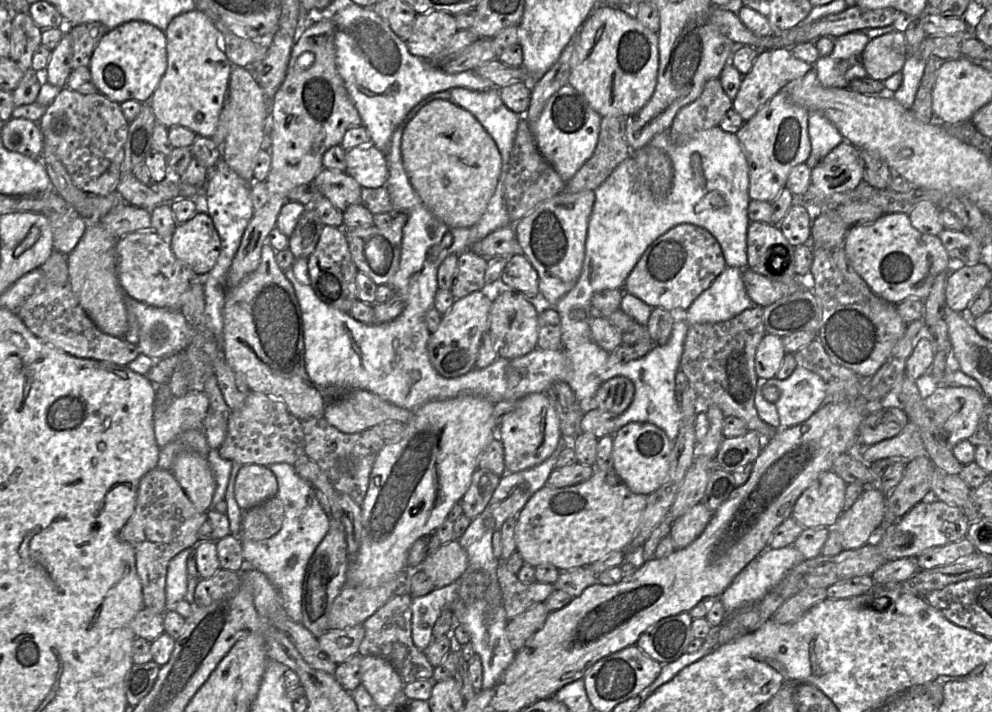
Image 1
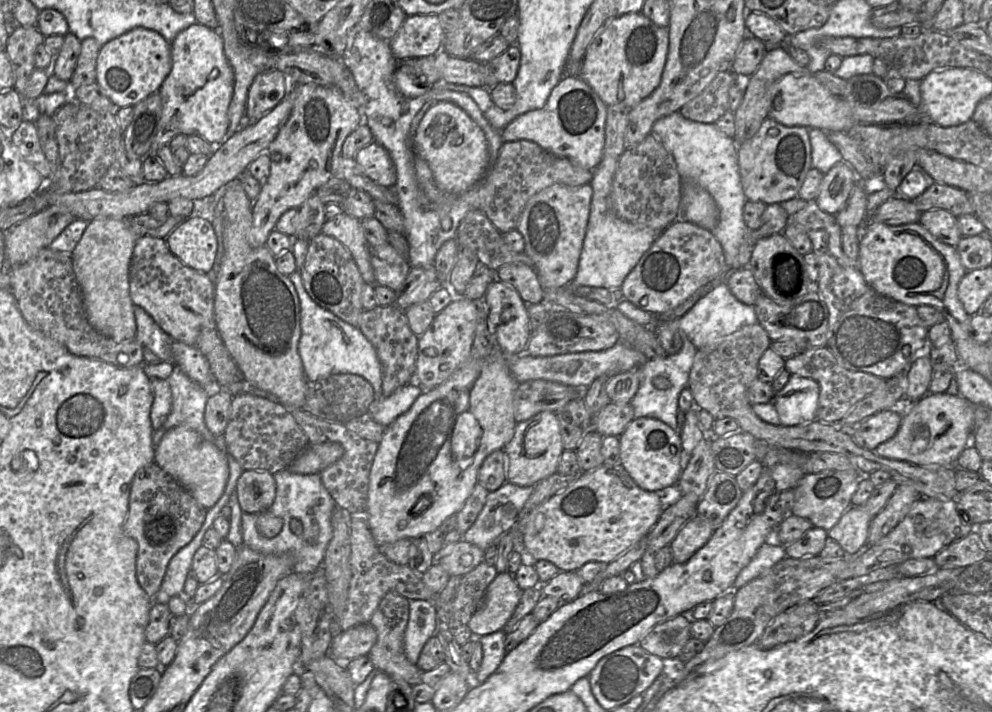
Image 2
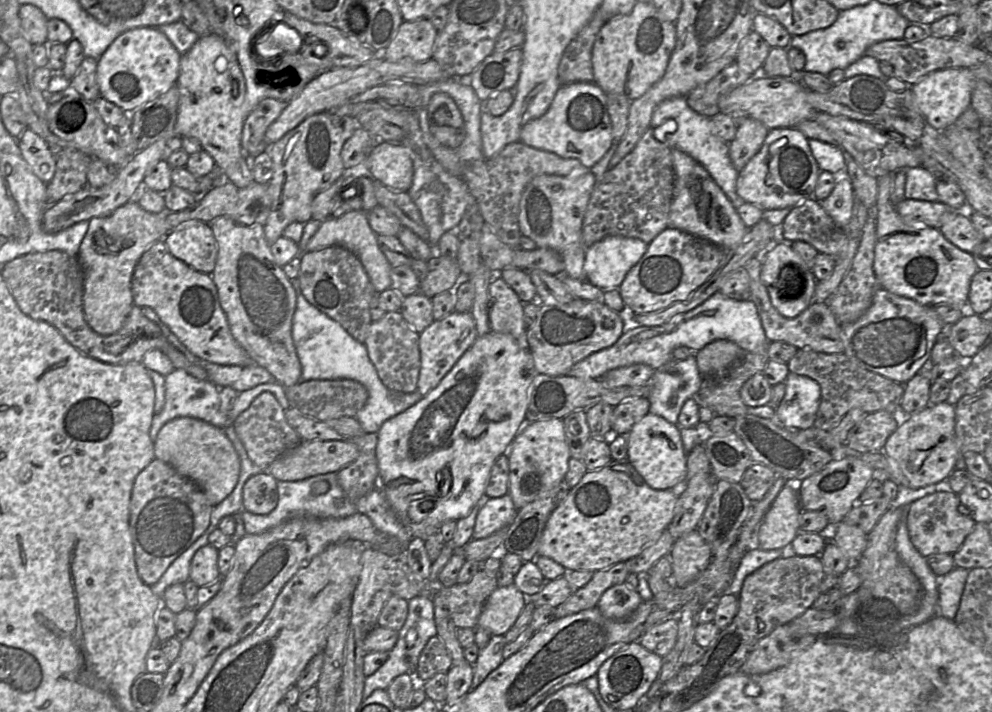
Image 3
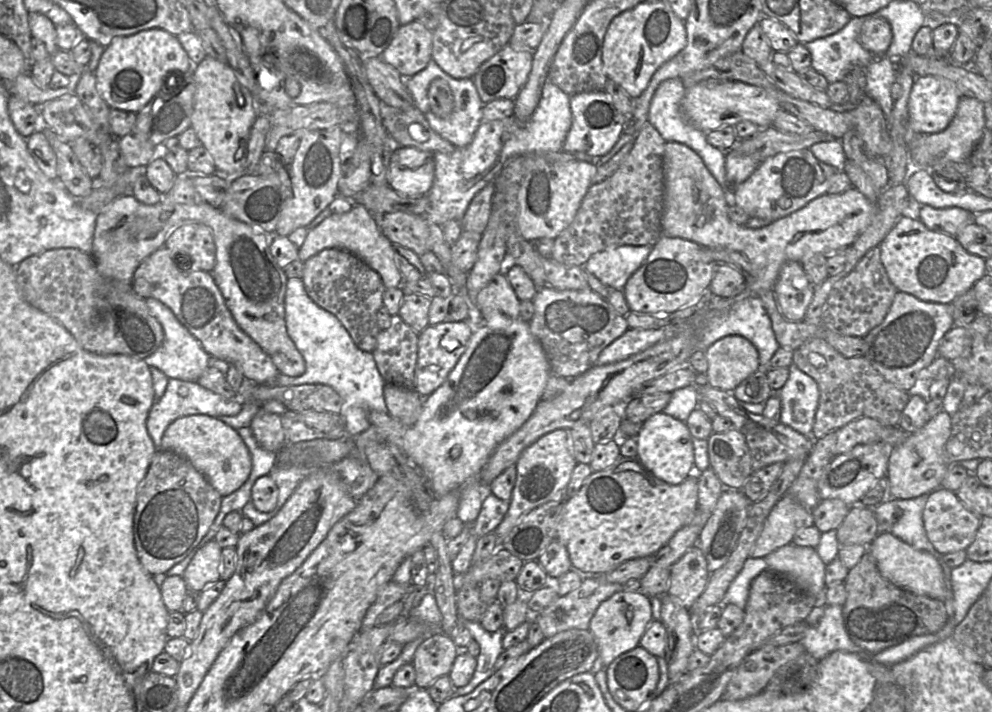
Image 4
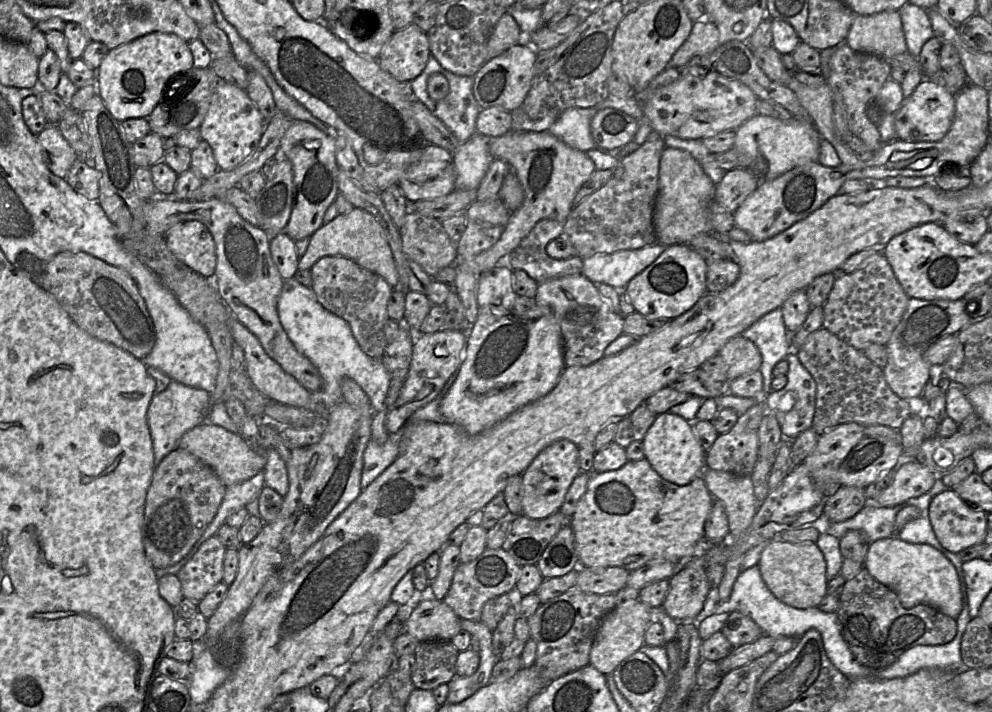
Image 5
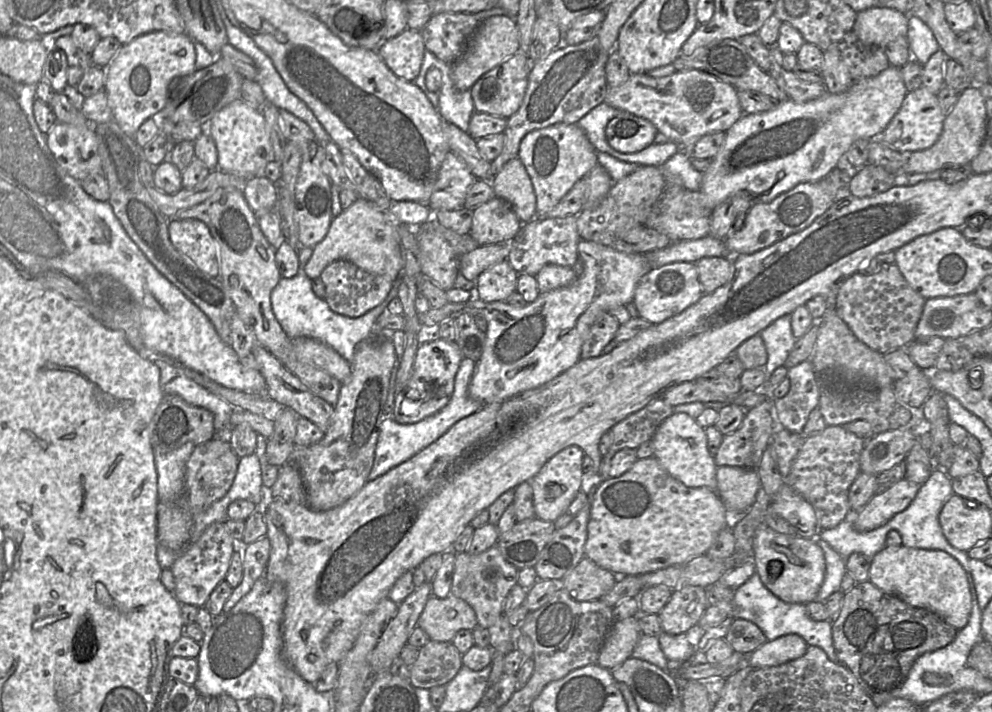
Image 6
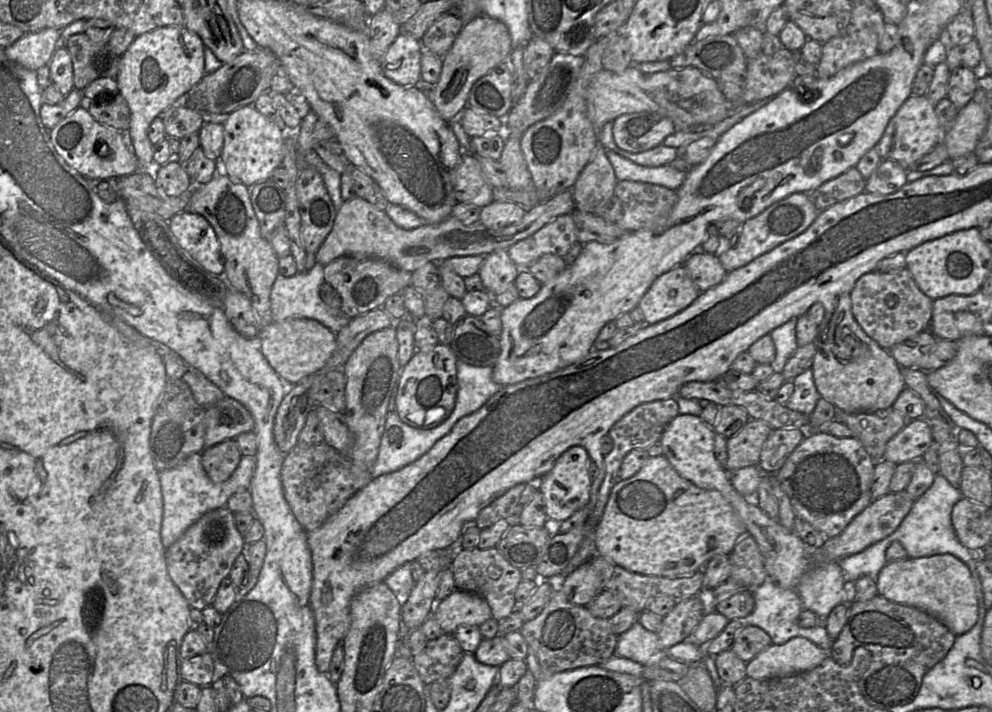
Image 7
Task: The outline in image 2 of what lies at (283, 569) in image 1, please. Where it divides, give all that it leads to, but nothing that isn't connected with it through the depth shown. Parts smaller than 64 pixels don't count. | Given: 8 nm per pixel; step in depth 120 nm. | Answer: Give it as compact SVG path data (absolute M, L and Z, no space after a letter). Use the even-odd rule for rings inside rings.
M286 468L275 473L274 478L276 497L270 511L283 520L283 527L278 535L267 538L256 527L259 513L243 512L243 546L263 554L288 557L292 573L313 573L322 566L325 550L333 536L331 517L335 501L322 484L319 474L296 474Z

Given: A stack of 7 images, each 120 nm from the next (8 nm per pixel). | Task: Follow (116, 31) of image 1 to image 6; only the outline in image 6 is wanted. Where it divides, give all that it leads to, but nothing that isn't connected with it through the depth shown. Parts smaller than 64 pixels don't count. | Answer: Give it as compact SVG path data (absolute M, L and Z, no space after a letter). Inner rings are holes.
M152 31L123 44L107 66L103 89L107 94L114 120L126 134L134 137L145 120L165 107L170 82L195 70L195 42L186 33Z

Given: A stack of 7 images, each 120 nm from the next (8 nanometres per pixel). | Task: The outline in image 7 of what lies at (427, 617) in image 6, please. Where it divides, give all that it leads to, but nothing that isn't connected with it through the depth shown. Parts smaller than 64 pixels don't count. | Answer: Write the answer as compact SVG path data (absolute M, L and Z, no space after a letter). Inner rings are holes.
M455 590L435 604L431 616L437 620L444 634L454 634L462 625L480 626L492 617L487 601L470 592Z

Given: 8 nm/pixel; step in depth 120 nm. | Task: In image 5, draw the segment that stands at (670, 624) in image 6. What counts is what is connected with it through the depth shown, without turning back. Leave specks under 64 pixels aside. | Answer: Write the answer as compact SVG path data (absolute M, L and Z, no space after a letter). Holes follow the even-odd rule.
M680 566L669 584L662 609L677 622L694 622L710 590L706 571Z

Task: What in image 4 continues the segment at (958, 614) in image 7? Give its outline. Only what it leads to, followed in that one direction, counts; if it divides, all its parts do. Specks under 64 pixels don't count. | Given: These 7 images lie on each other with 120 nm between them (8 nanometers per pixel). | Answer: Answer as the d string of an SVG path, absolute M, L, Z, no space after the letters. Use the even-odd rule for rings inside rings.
M891 532L878 534L867 546L880 574L895 586L916 595L945 601L944 576L938 560L930 553L918 550Z

